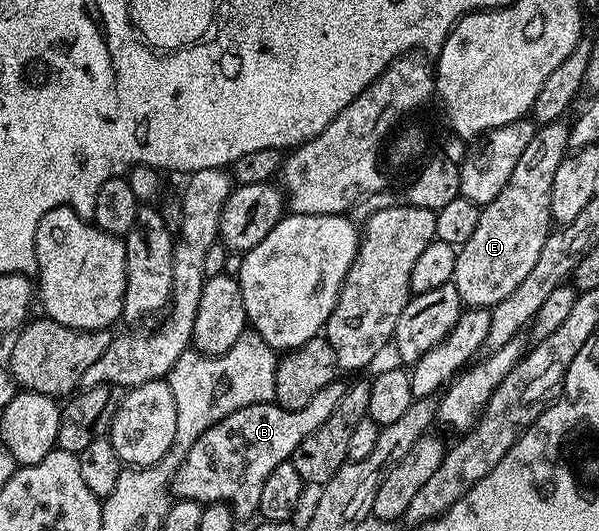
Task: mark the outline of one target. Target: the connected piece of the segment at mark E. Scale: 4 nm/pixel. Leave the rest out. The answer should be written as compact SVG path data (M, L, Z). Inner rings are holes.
M562 119L547 121L539 128L542 130L534 133L504 191L481 206L480 223L476 223L472 239L457 250L452 284L467 306L493 307L508 299L528 279L532 267L536 267L536 259L540 259L540 251L544 251L544 243L552 232L552 179L556 179L556 171L570 149L570 125L564 122Z

